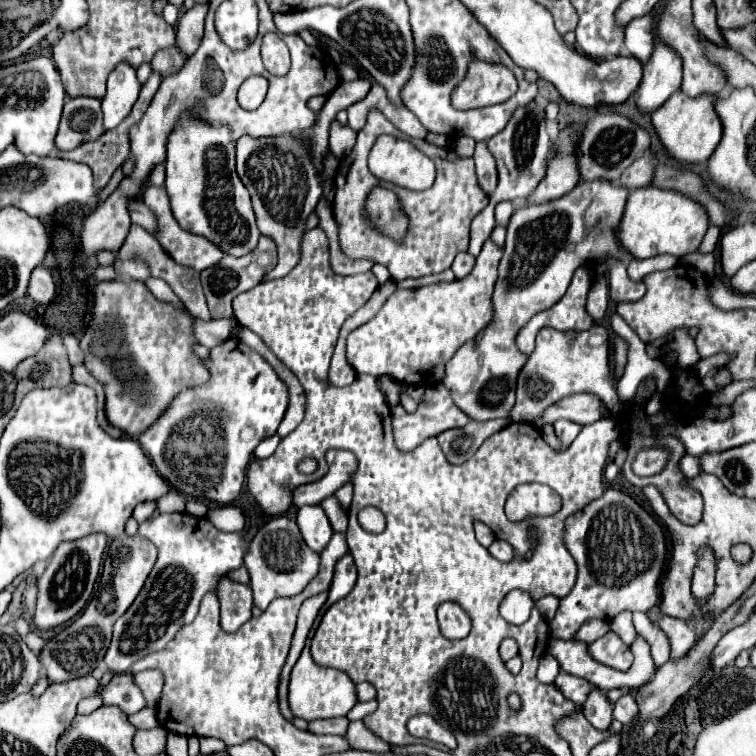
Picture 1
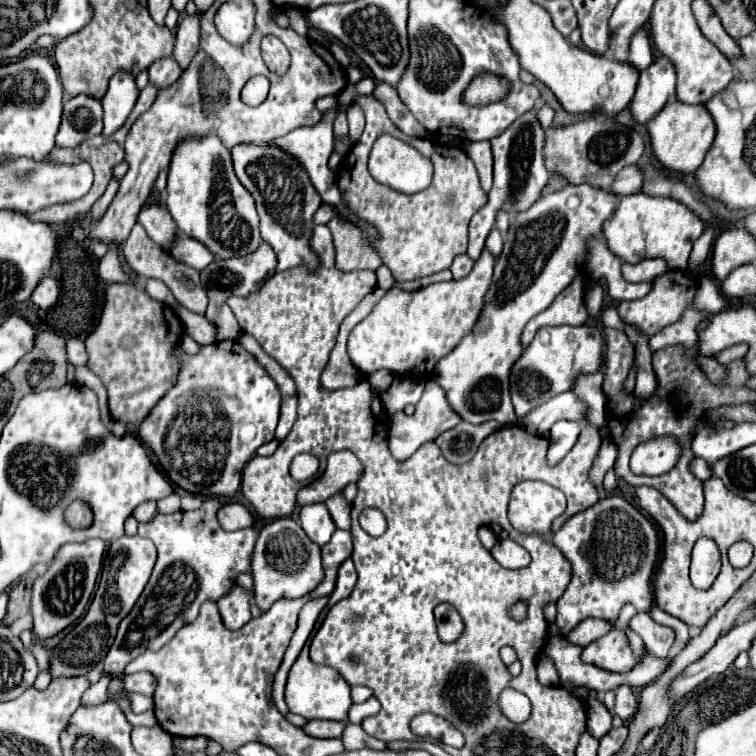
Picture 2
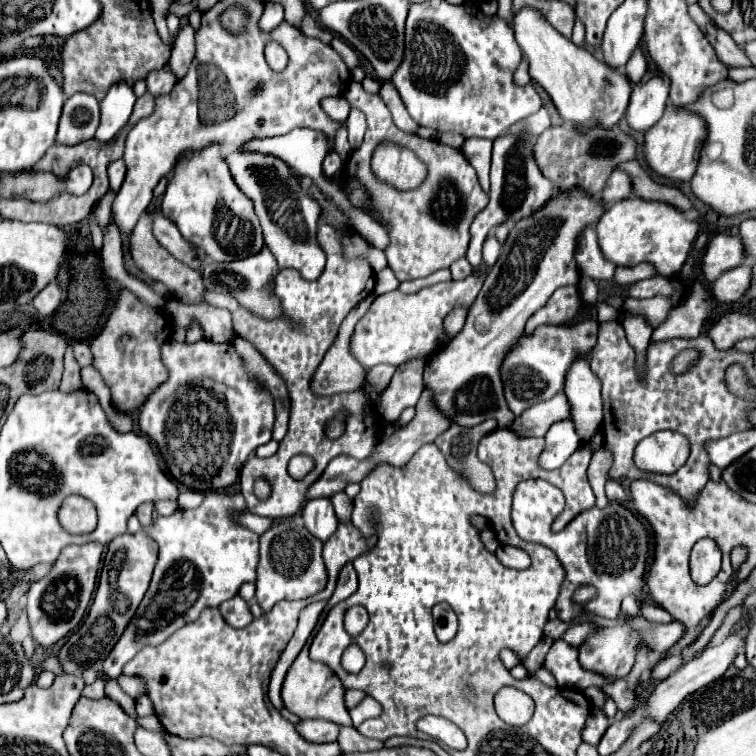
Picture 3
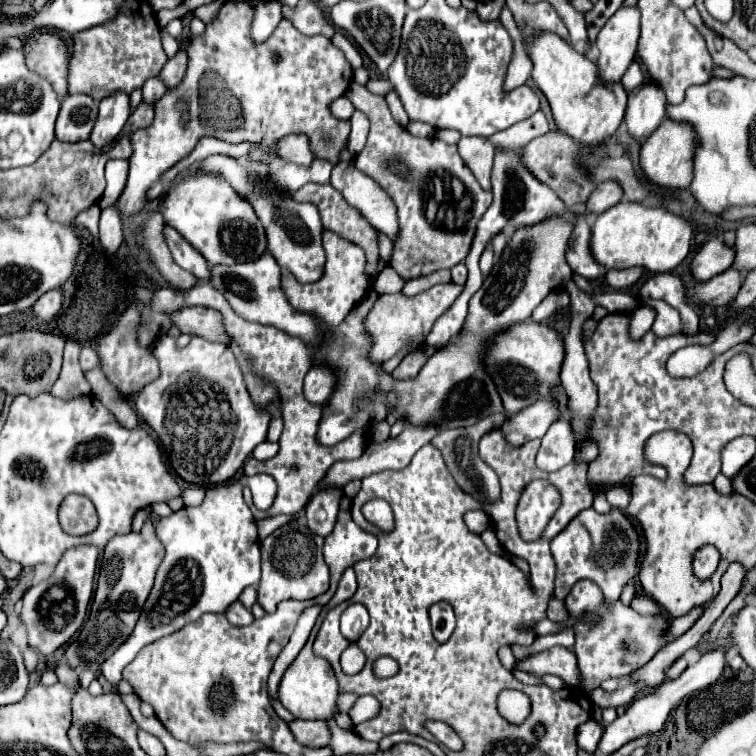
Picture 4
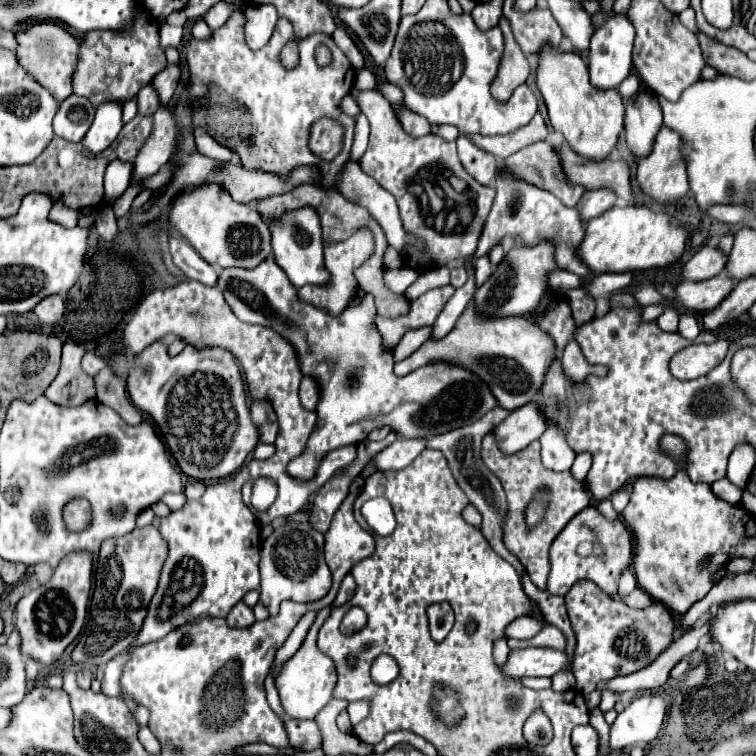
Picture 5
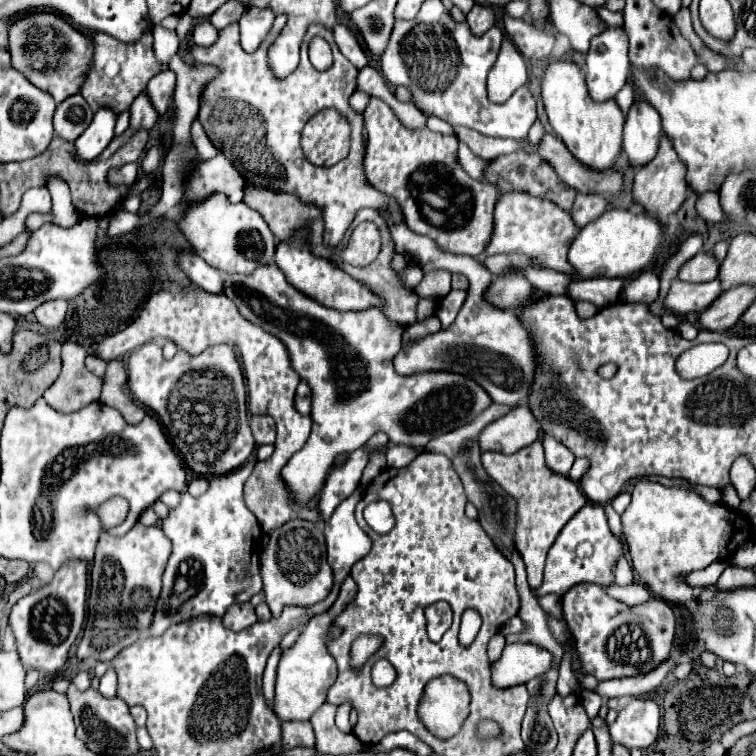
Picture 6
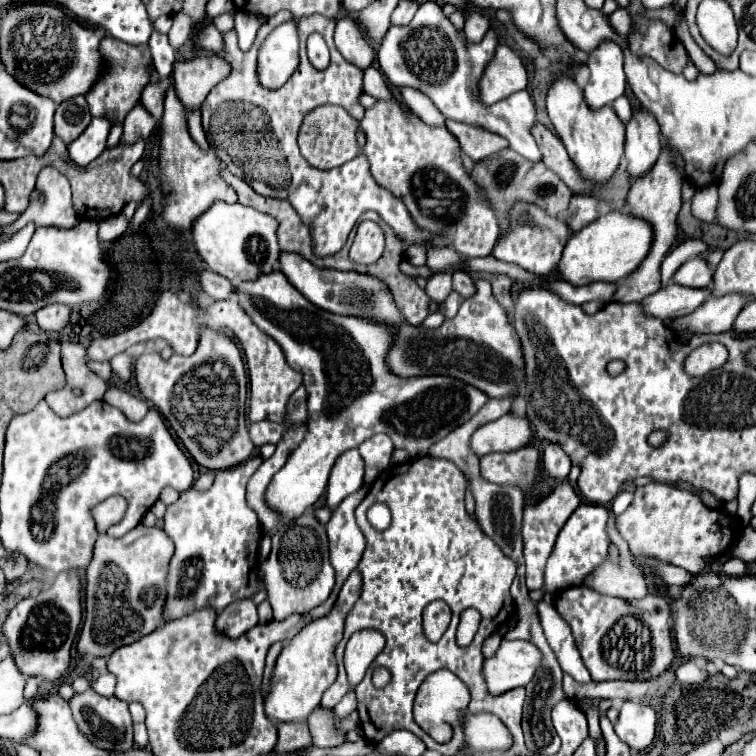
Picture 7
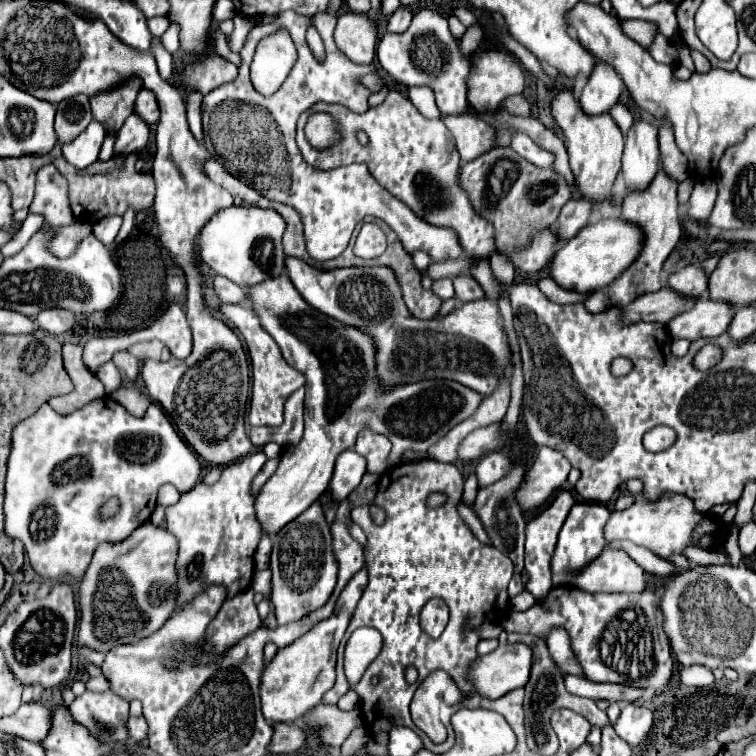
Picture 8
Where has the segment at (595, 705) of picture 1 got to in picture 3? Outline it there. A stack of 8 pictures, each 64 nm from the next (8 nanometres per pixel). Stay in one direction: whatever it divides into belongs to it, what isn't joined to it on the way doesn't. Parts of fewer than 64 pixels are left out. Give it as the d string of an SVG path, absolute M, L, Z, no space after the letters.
M594 708L588 722L586 722L586 726L584 726L584 730L582 730L582 742L588 742L588 744L596 746L600 742L602 734L606 732L608 724L610 724L610 720L604 716L604 712Z

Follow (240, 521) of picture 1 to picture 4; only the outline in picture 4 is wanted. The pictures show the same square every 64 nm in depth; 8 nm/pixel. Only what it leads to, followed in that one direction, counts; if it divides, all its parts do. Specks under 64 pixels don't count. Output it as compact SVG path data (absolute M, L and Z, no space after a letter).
M278 515L274 518L264 518L264 520L256 520L256 526L258 526L258 536L260 540L264 540L264 536L270 536L276 528L280 528L282 524L290 522L293 516L289 515Z

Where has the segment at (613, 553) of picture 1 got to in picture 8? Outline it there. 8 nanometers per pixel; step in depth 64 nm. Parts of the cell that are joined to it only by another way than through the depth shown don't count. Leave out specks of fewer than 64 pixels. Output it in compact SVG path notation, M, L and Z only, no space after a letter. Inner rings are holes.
M574 504L570 516L566 518L560 536L558 536L558 546L552 558L552 582L554 586L560 584L570 584L570 572L576 572L588 564L588 560L594 560L602 548L604 548L604 524L608 520L610 512L602 504ZM524 590L519 595L510 599L510 608L512 611L524 611L530 608L530 606L533 606L536 602L537 600L534 596L527 590Z

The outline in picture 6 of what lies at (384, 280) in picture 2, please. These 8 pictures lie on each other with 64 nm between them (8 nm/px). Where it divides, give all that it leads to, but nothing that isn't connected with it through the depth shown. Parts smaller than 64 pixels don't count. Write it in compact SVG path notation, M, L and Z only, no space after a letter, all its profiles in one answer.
M408 264L408 268L404 268L402 272L398 272L400 276L402 276L402 280L408 284L408 286L416 286L416 284L420 284L420 280L422 280L422 270L420 270L420 266L410 266Z

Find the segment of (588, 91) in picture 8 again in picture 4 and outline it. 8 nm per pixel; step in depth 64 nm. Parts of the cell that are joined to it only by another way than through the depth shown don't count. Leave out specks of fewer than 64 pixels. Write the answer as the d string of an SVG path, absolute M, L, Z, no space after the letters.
M622 6L598 32L594 46L598 48L598 78L602 82L620 82L628 64L634 62L640 36L640 10Z

